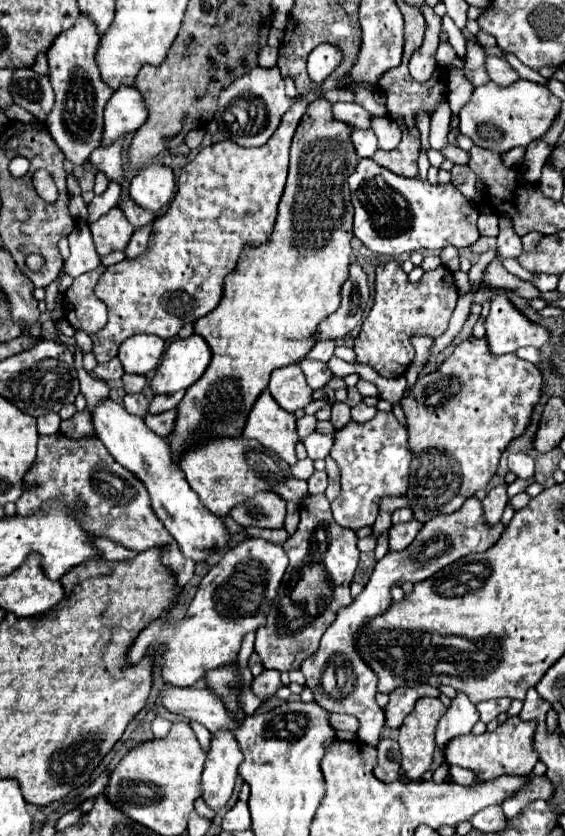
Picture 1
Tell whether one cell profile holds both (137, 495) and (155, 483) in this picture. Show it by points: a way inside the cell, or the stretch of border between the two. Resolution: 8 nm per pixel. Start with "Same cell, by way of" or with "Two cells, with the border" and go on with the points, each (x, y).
Two cells, with the border (117, 462), (143, 482), (149, 493), (151, 508), (155, 516), (161, 520), (163, 526)

